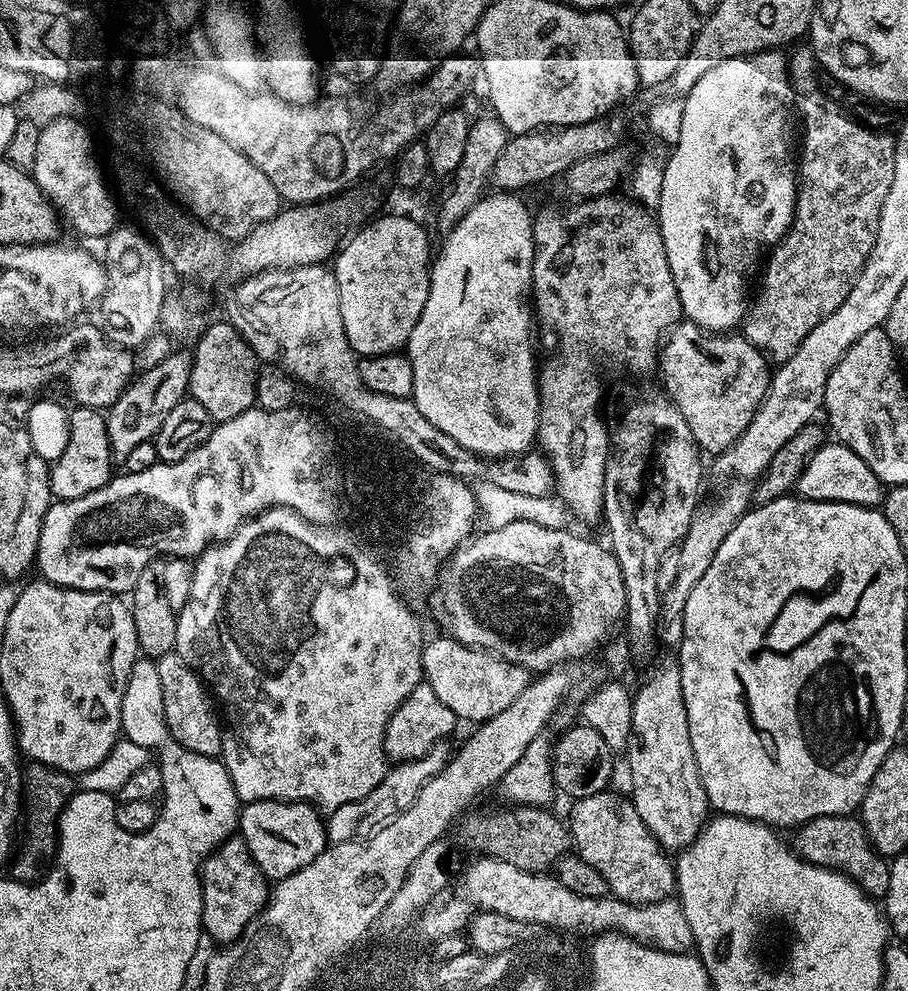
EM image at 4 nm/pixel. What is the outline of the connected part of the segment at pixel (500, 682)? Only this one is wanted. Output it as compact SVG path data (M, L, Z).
M429 639L424 646L424 680L461 721L483 722L494 718L494 714L502 714L502 710L526 690L529 679L529 669L471 644L461 644L459 640Z

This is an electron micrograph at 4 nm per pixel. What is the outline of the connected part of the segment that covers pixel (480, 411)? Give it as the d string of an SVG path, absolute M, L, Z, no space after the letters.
M503 190L497 191L496 196L485 195L468 211L462 219L450 231L444 240L444 249L440 257L431 261L432 277L430 278L430 290L426 298L426 306L422 306L422 314L418 318L418 326L410 334L406 345L406 355L414 370L414 390L411 399L416 401L418 410L442 434L450 434L454 442L466 446L475 456L485 458L507 458L521 455L533 447L536 440L536 427L540 416L540 386L538 383L538 360L532 353L532 320L534 321L534 308L530 303L532 294L532 267L534 266L534 254L536 243L532 226L534 223L533 213L528 213L528 208L516 194L509 194Z

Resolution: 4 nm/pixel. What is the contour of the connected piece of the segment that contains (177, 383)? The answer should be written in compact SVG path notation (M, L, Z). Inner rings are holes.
M174 350L164 361L143 370L125 388L121 396L107 409L108 442L113 461L123 462L126 454L141 442L155 441L162 422L166 422L170 410L189 395L190 374L192 373L192 352Z

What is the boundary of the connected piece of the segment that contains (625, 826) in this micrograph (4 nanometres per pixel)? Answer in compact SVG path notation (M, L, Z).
M612 791L571 801L570 833L575 851L606 878L609 893L616 899L627 904L653 904L669 899L677 891L676 869L669 853L652 837L646 822L638 818L631 799Z

